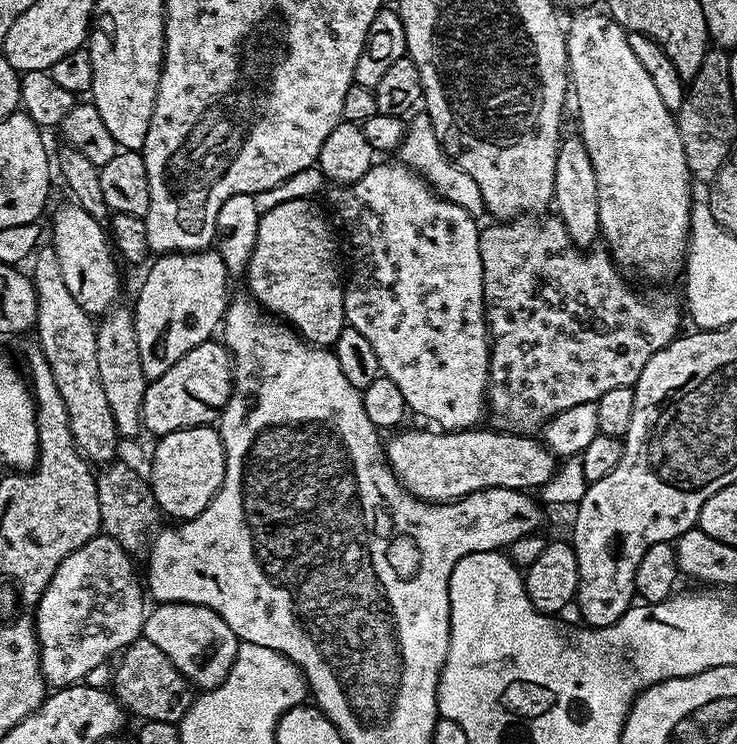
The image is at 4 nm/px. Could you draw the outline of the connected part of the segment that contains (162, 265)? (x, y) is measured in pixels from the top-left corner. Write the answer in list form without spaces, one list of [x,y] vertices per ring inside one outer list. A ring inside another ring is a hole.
[[[169,252],[155,259],[147,265],[148,273],[134,303],[138,358],[142,358],[142,374],[148,381],[162,378],[182,354],[194,350],[203,340],[213,339],[212,331],[221,327],[230,303],[230,274],[219,252]]]

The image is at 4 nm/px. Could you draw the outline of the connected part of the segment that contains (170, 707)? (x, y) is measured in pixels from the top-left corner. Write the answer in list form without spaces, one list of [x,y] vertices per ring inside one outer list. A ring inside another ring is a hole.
[[[143,638],[135,640],[119,653],[115,664],[116,673],[112,676],[110,688],[131,715],[133,712],[134,715],[140,716],[141,721],[157,720],[179,725],[192,704],[194,688],[158,646]]]

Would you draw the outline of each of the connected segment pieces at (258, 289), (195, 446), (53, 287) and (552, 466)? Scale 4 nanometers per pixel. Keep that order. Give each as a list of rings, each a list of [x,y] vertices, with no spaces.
[[[315,199],[311,200],[295,200],[294,202],[282,202],[282,206],[274,206],[274,210],[270,210],[269,212],[261,212],[260,221],[258,222],[258,234],[256,235],[256,241],[254,242],[254,254],[250,254],[250,262],[248,263],[248,267],[246,269],[246,281],[248,280],[248,288],[247,291],[250,293],[253,300],[256,301],[257,304],[260,305],[263,311],[271,314],[273,317],[279,318],[283,323],[291,326],[303,339],[307,340],[309,344],[315,344],[317,346],[332,346],[335,345],[336,339],[338,338],[338,334],[342,334],[342,330],[346,327],[346,321],[344,318],[344,285],[345,281],[342,279],[342,268],[340,272],[340,248],[336,245],[336,236],[332,233],[332,224],[333,221],[330,219],[328,221],[328,216],[323,212],[322,209],[316,205],[317,201]]]
[[[205,426],[203,428],[187,428],[171,432],[165,436],[159,437],[155,441],[156,449],[152,452],[152,476],[150,483],[152,493],[156,499],[156,507],[161,513],[173,516],[173,521],[183,522],[192,520],[216,496],[217,490],[222,486],[224,481],[224,471],[226,470],[226,458],[224,457],[224,447],[219,431],[215,427]]]
[[[46,246],[34,260],[35,256],[31,261],[30,275],[36,287],[36,297],[40,299],[35,326],[35,331],[40,332],[38,347],[46,362],[50,362],[54,382],[58,382],[58,394],[62,394],[66,402],[66,414],[77,448],[93,465],[103,466],[117,455],[116,443],[121,443],[122,437],[116,428],[114,413],[110,410],[110,402],[106,399],[106,390],[102,390],[98,374],[96,324],[93,317],[82,310],[78,302],[74,302],[70,290],[66,290],[55,249]]]
[[[473,426],[467,430],[432,430],[436,432],[423,432],[420,428],[412,428],[409,432],[397,431],[391,441],[386,444],[388,464],[392,467],[392,473],[400,480],[401,486],[420,500],[426,500],[430,504],[447,504],[449,500],[460,500],[466,494],[474,494],[474,490],[490,490],[491,488],[519,488],[521,490],[538,490],[550,477],[554,475],[558,467],[558,457],[547,444],[539,439],[531,440],[528,436],[515,436],[512,432],[487,432],[484,426]]]

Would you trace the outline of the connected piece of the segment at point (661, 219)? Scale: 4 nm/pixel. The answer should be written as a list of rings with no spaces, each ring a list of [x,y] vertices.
[[[580,12],[566,24],[570,88],[580,111],[578,136],[590,154],[598,182],[600,236],[608,243],[608,255],[621,269],[633,268],[648,280],[664,280],[671,272],[679,273],[684,266],[694,181],[688,175],[675,115],[662,102],[662,94],[658,94],[650,74],[646,74],[642,62],[638,62],[634,50],[630,50],[626,29],[611,15],[601,12]]]

